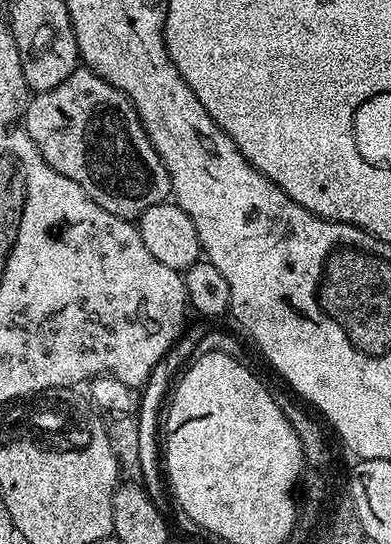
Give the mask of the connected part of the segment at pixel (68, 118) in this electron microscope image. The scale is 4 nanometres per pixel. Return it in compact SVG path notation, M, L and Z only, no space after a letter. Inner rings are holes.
M77 66L76 70L49 91L38 91L31 96L22 120L24 132L38 145L38 153L62 177L70 177L88 194L106 213L114 213L129 221L135 220L150 205L165 202L172 195L172 182L166 165L158 157L142 121L138 117L135 105L114 85L98 77L86 66Z

